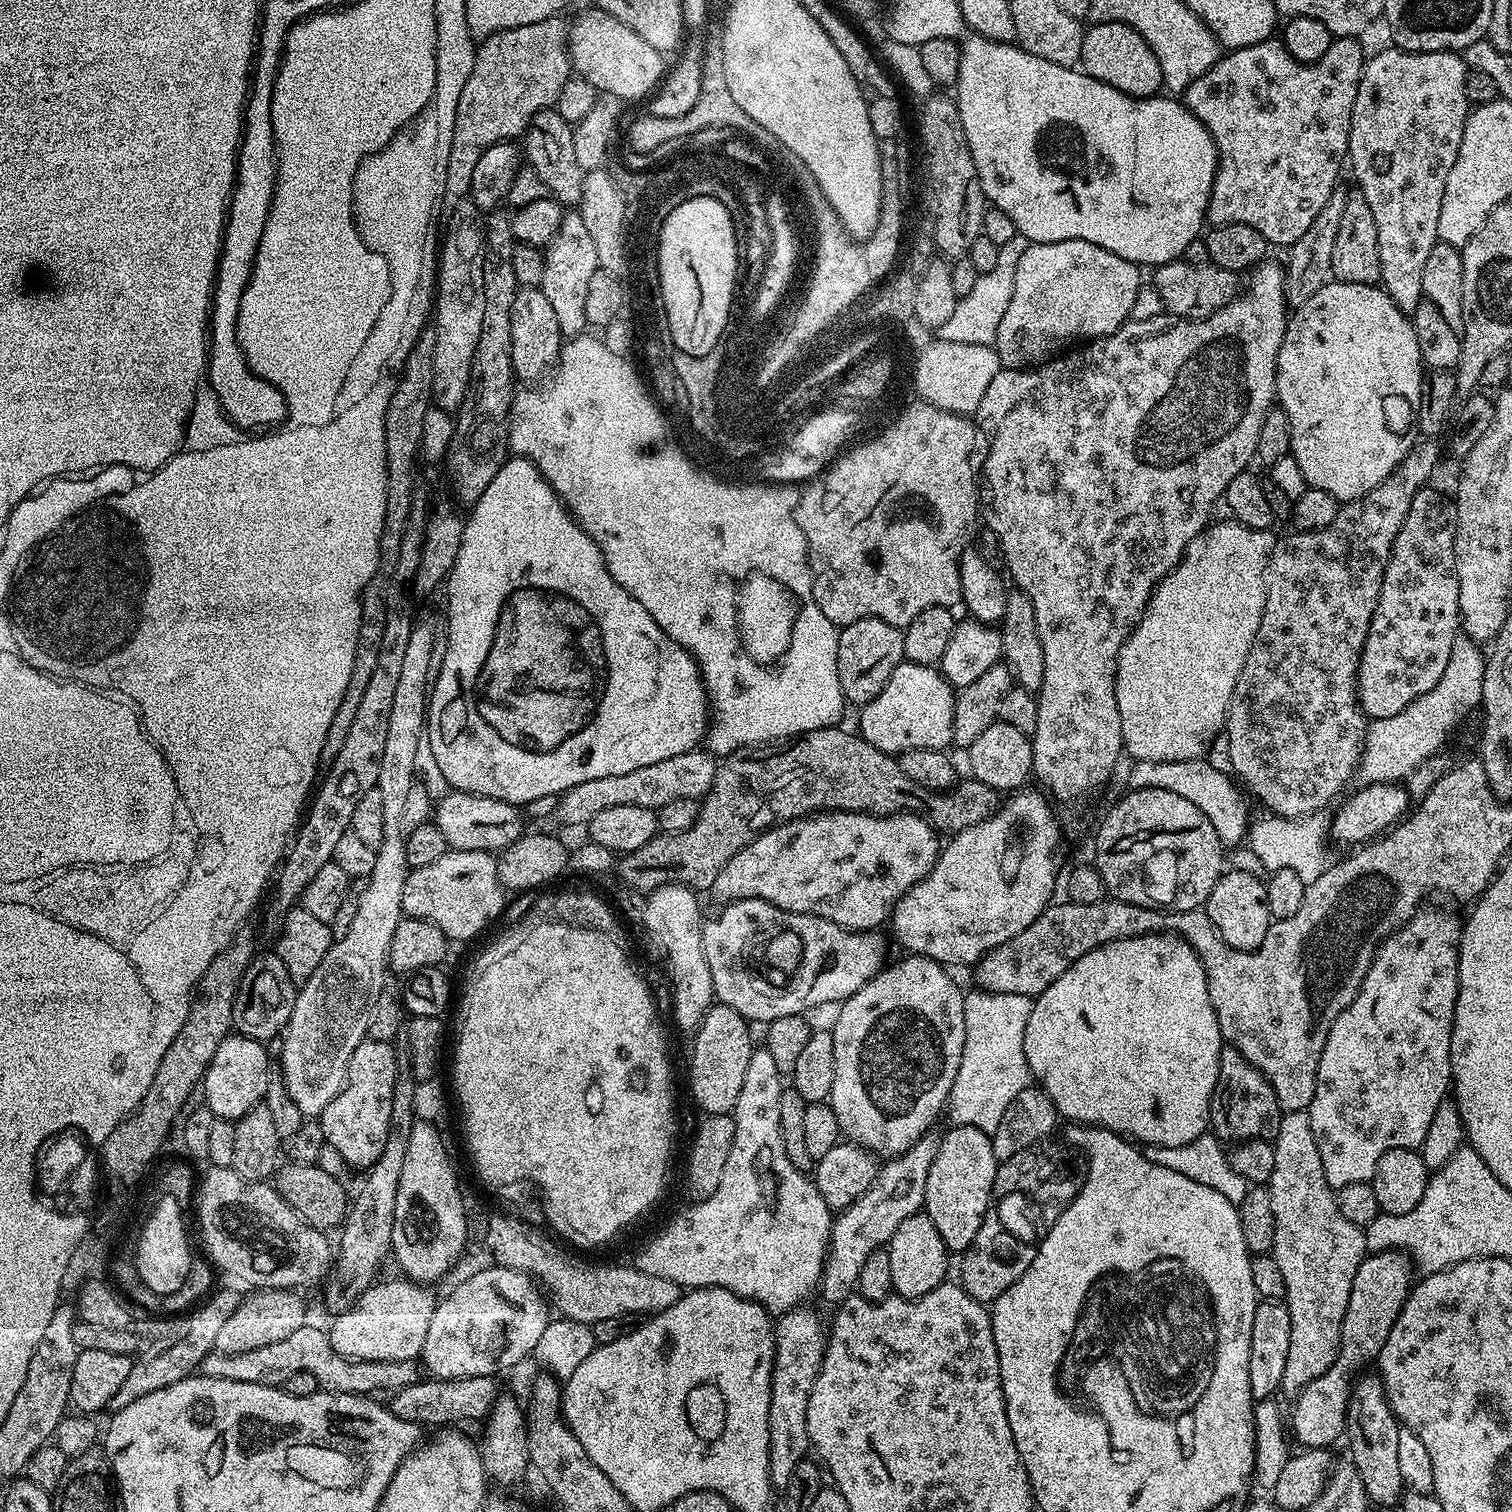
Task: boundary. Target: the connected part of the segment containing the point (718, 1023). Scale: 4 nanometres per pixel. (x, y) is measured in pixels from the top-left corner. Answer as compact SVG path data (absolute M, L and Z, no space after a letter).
M716 1002L702 1018L699 1028L694 1033L696 1041L692 1044L692 1069L688 1076L692 1079L692 1096L701 1108L701 1113L710 1116L723 1116L731 1113L738 1102L738 1094L742 1094L742 1081L746 1079L746 1066L750 1066L750 1054L754 1047L749 1021L739 1016L730 1006Z

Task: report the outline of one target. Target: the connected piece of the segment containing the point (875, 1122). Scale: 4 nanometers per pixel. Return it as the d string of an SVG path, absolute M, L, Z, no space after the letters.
M908 954L903 958L905 960L900 960L897 964L889 963L881 968L875 978L866 982L866 986L862 986L862 990L855 992L849 1000L843 1001L838 1008L840 1013L836 1016L836 1025L831 1025L830 1028L834 1038L834 1086L830 1090L828 1100L834 1110L834 1118L838 1118L840 1135L845 1141L851 1142L880 1158L900 1156L906 1150L910 1150L910 1146L914 1146L914 1142L929 1135L931 1128L928 1127L939 1116L942 1116L948 1103L950 1086L954 1086L954 1074L958 1074L958 1062L962 1062L962 1046L966 1034L966 1026L964 1025L965 993L960 992L959 986L952 981L952 976L948 973L951 971L929 956Z

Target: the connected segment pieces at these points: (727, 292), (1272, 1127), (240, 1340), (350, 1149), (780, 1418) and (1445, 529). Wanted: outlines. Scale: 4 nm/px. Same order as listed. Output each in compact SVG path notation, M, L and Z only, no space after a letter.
M694 196L675 206L661 226L655 251L658 285L669 322L670 340L672 344L676 343L675 351L697 358L707 357L728 328L732 295L736 292L736 267L740 264L740 252L736 249L736 224L732 217L733 213L714 197Z
M1221 1047L1218 1082L1214 1086L1208 1111L1210 1128L1214 1135L1221 1142L1271 1141L1280 1125L1281 1115L1280 1103L1267 1078L1237 1048Z
M262 1288L251 1293L253 1296L244 1296L240 1305L230 1314L230 1319L222 1325L222 1331L218 1333L215 1351L224 1352L228 1356L234 1354L246 1354L246 1350L258 1350L258 1346L271 1346L273 1342L282 1342L282 1338L294 1334L294 1330L305 1327L308 1312L304 1309L304 1300L301 1293L286 1288Z
M363 1040L350 1058L348 1083L318 1118L327 1144L342 1154L349 1169L368 1170L378 1162L390 1130L391 1099L394 1098L396 1049L386 1040Z
M808 1306L783 1313L775 1321L776 1349L772 1359L772 1381L770 1382L770 1482L773 1489L782 1490L790 1482L794 1470L810 1452L806 1406L810 1402L810 1390L820 1373L826 1324Z
M1426 486L1414 494L1414 502L1410 502L1410 514L1406 514L1406 522L1402 522L1402 530L1392 543L1392 552L1388 556L1388 565L1384 568L1382 578L1382 590L1378 598L1378 606L1374 610L1374 618L1370 622L1370 630L1366 634L1364 649L1360 655L1360 665L1356 675L1356 698L1360 701L1360 708L1365 717L1377 720L1378 718L1394 718L1398 710L1406 710L1410 702L1414 702L1422 694L1434 690L1438 678L1442 678L1442 670L1446 670L1446 662L1450 662L1450 650L1454 650L1454 642L1462 628L1460 619L1460 603L1458 602L1458 570L1456 569L1456 555L1454 554L1454 542L1456 541L1456 506L1451 495L1443 496L1433 486Z

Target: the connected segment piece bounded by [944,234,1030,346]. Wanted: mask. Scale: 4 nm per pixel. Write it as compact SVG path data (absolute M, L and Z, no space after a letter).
M1017 234L1000 246L994 270L979 273L976 281L959 297L955 315L951 315L944 328L944 336L948 336L948 342L995 345L1002 314L1006 314L1006 306L1010 306L1010 294L1014 294L1014 274L1018 270L1018 258L1022 258L1029 243L1025 236Z

